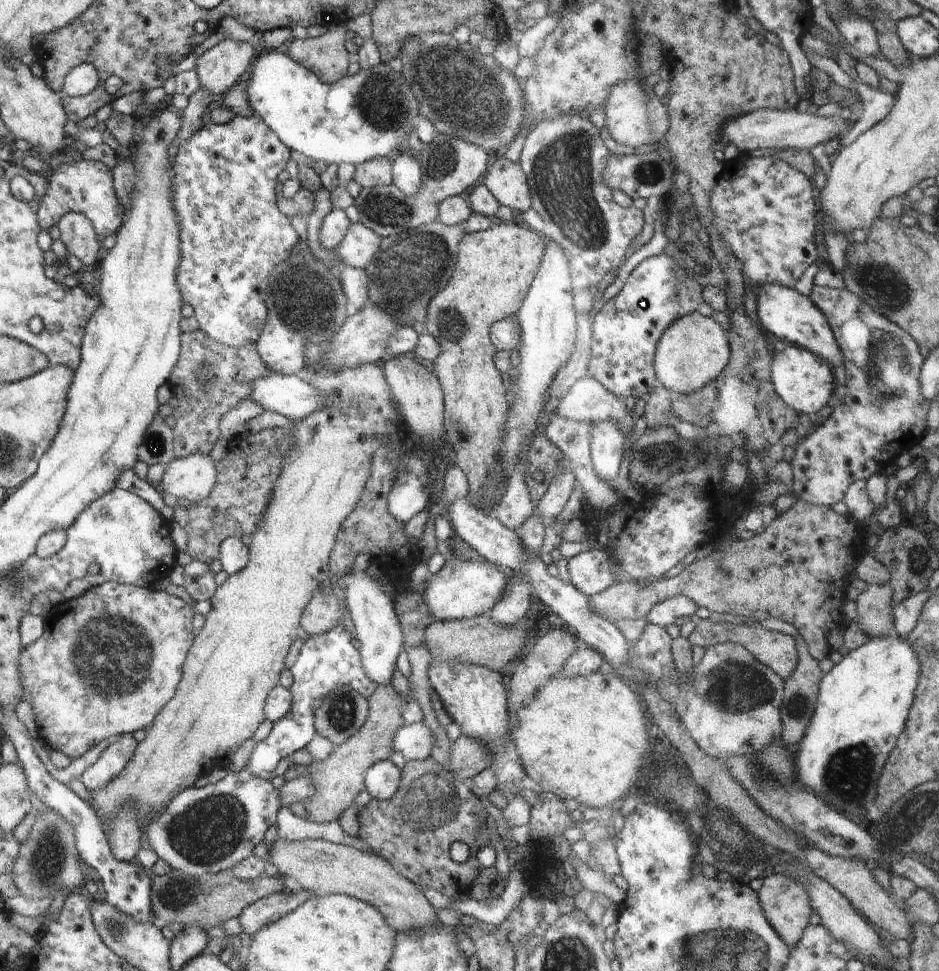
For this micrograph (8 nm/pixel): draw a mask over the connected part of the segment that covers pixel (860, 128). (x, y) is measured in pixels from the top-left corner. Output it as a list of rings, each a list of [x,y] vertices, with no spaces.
[[[874,90],[870,98],[862,103],[862,114],[860,118],[852,125],[850,132],[844,134],[839,140],[842,147],[852,144],[856,138],[860,138],[864,132],[868,132],[878,122],[882,122],[896,102],[896,95]]]

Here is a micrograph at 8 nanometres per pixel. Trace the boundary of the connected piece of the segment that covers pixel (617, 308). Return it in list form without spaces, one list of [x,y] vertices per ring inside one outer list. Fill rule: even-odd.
[[[665,253],[652,255],[632,270],[620,292],[604,302],[592,325],[591,357],[587,374],[620,402],[632,396],[646,398],[658,386],[654,370],[656,346],[664,331],[678,318],[698,312],[711,317],[714,310],[703,298],[703,286],[692,280]]]

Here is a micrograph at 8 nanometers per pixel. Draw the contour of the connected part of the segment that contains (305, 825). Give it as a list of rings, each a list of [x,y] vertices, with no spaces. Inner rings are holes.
[[[281,806],[277,814],[278,838],[286,842],[320,839],[334,844],[343,844],[358,848],[362,852],[373,852],[360,836],[350,836],[342,830],[337,820],[332,822],[314,822],[294,815],[288,806]]]

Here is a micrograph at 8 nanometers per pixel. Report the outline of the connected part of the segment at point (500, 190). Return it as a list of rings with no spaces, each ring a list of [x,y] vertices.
[[[500,154],[498,160],[487,169],[481,182],[501,205],[523,213],[530,210],[530,188],[519,163]]]

